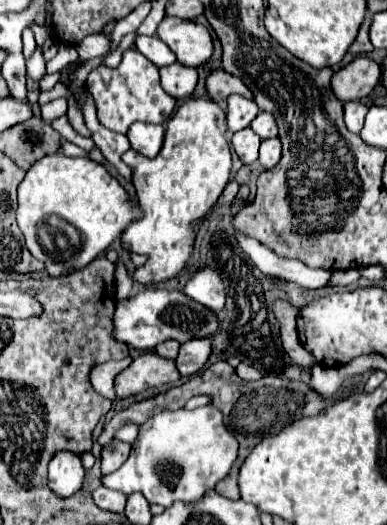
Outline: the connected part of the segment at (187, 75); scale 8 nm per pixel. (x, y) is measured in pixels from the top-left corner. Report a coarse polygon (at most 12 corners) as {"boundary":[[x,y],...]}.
{"boundary":[[182,63],[160,69],[162,87],[174,99],[194,93],[198,73]]}

